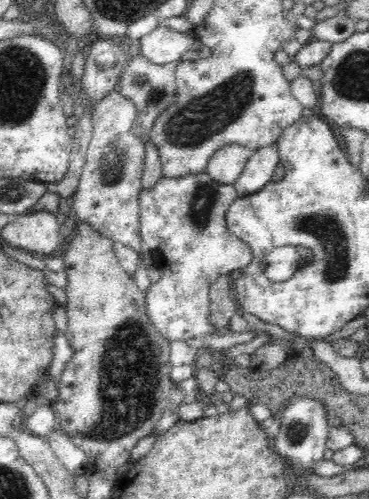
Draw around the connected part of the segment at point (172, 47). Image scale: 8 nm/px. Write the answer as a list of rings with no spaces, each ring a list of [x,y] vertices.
[[[161,22],[154,32],[140,40],[140,54],[156,65],[164,65],[182,59],[182,55],[192,48],[196,40],[193,32],[174,32]]]

